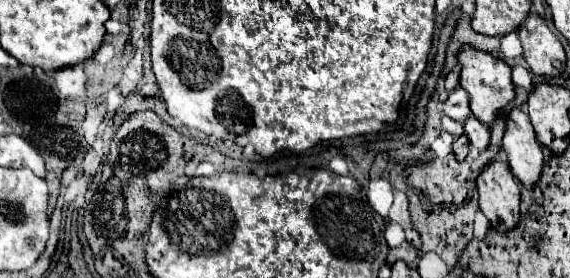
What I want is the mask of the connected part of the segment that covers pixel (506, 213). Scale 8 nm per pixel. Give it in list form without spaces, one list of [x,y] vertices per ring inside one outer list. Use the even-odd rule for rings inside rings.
[[[491,162],[483,168],[483,172],[477,178],[477,190],[479,190],[479,208],[489,218],[491,228],[497,232],[507,232],[519,222],[519,182],[513,180],[513,172],[507,162]]]

